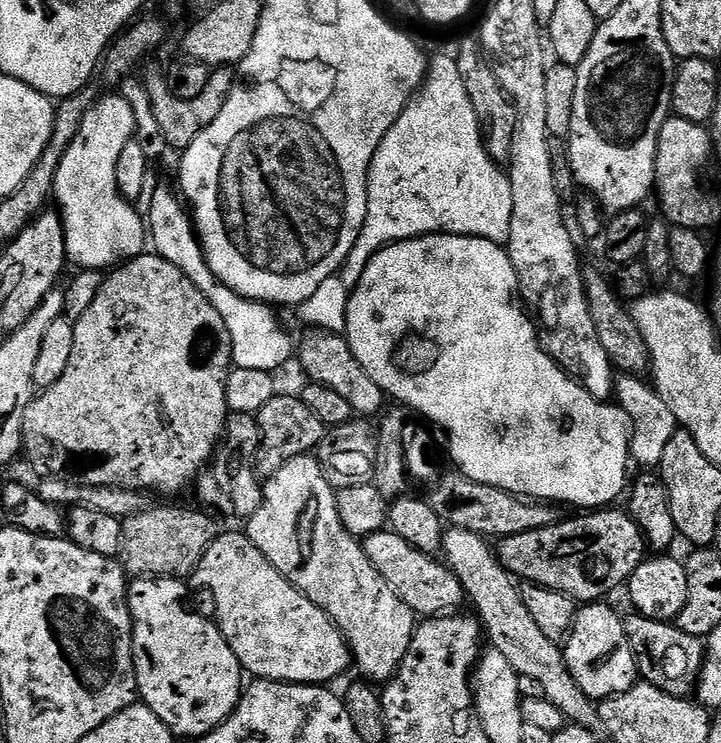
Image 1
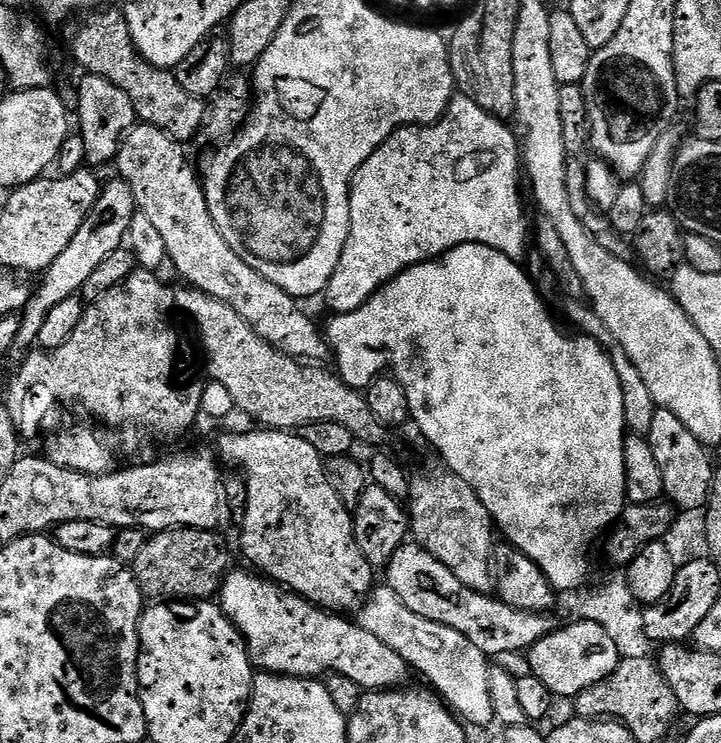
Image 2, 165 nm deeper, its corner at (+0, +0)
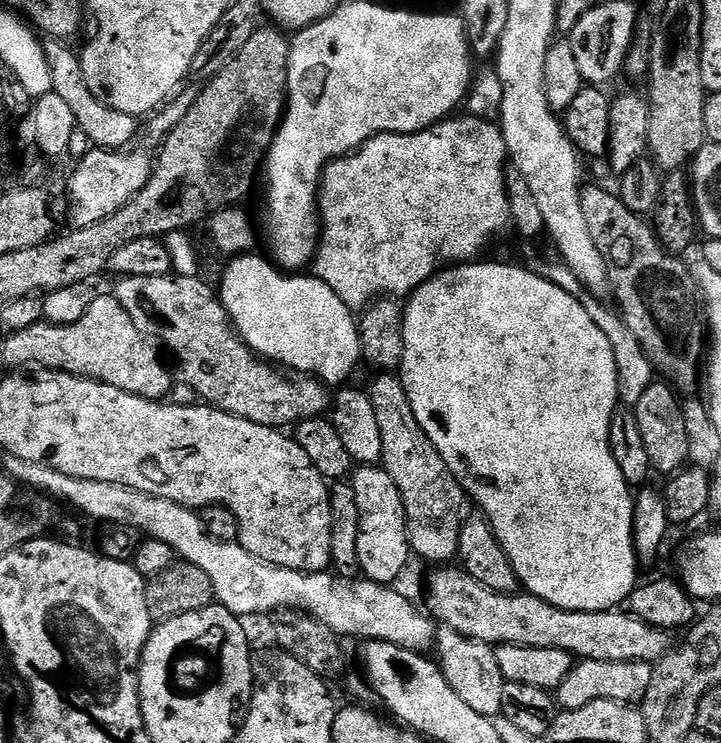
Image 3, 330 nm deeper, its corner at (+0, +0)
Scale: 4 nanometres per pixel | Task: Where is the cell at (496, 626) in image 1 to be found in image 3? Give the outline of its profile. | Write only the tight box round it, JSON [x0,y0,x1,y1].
[366,374,470,566]

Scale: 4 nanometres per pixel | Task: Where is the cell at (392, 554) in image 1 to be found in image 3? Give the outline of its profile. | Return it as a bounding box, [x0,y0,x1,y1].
[427,566,674,665]

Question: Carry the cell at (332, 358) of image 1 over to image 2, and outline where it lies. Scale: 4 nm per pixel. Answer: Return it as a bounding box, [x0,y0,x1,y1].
[114,123,330,362]

